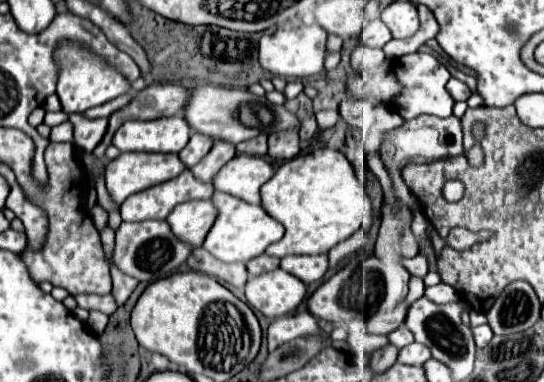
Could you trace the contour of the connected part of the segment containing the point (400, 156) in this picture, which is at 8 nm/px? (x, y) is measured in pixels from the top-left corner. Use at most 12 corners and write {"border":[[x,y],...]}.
{"border":[[422,114],[382,136],[380,158],[394,194],[420,204],[402,188],[400,170],[414,156],[442,160],[462,152],[456,116]]}

